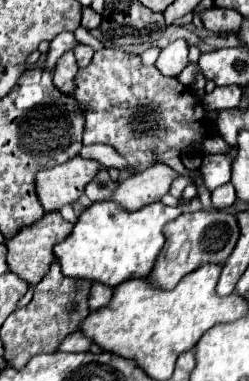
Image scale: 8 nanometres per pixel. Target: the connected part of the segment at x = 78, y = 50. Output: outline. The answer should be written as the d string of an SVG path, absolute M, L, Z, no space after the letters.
M78 44L74 48L74 56L76 56L76 62L80 68L86 68L90 62L92 62L92 56L94 56L94 50L90 46L84 46L84 44Z

